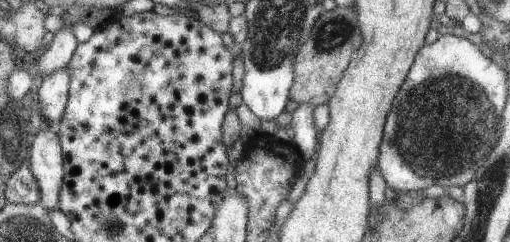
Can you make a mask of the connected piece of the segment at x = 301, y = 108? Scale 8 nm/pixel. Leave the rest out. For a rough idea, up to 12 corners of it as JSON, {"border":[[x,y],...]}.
{"border":[[300,103],[291,112],[290,128],[302,161],[314,158],[318,132],[313,106]]}

